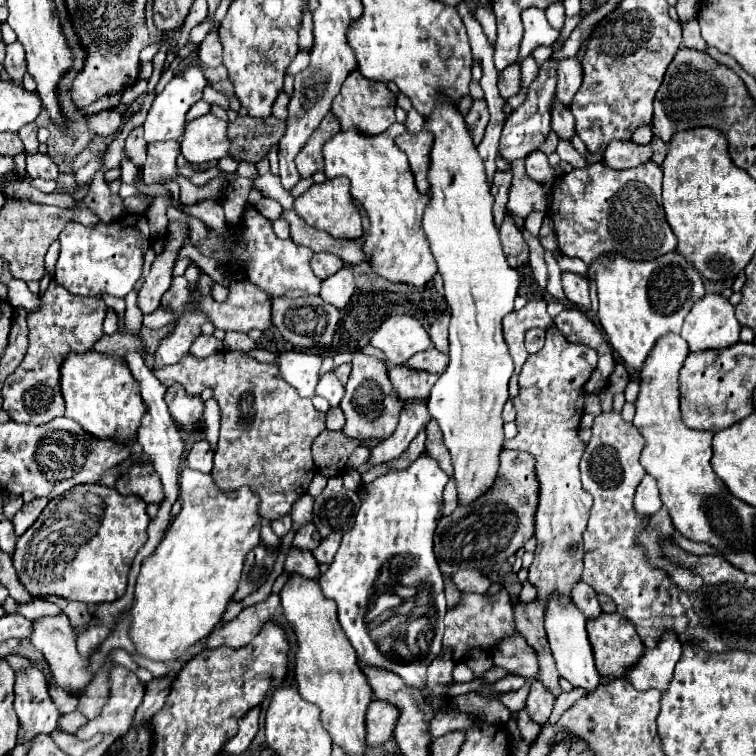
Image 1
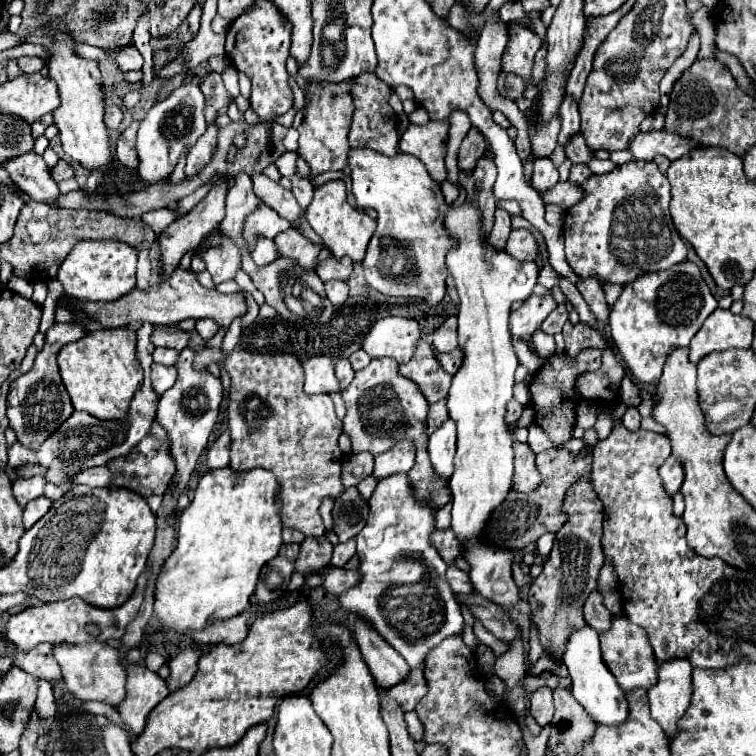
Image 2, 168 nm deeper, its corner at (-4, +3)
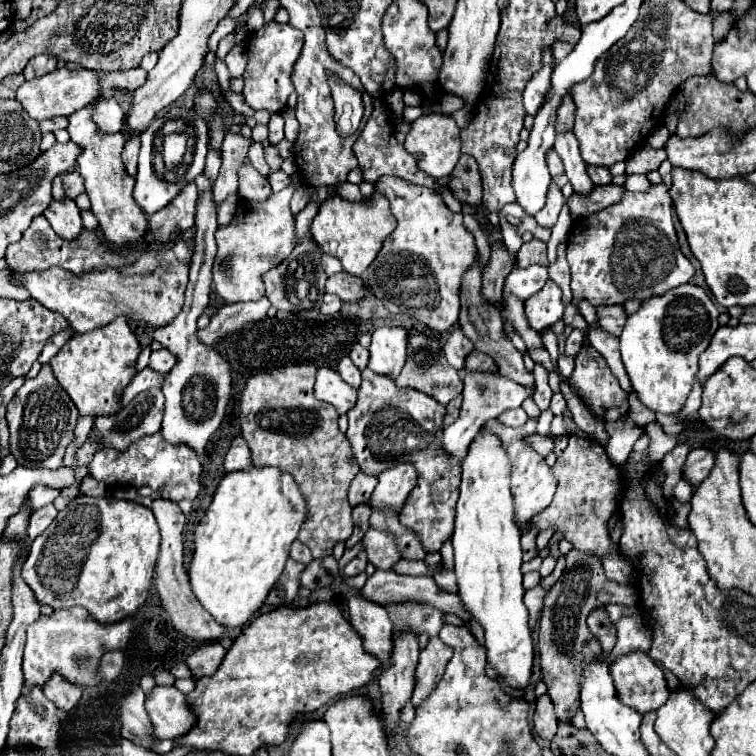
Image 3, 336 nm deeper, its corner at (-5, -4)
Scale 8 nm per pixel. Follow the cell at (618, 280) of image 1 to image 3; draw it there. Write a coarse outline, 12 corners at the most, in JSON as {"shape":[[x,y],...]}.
{"shape":[[683,284],[627,318],[621,356],[639,400],[677,414],[719,328]]}

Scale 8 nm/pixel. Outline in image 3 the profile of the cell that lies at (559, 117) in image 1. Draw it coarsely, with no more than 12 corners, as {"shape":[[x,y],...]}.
{"shape":[[589,166],[591,180],[595,186],[611,184],[609,168]]}

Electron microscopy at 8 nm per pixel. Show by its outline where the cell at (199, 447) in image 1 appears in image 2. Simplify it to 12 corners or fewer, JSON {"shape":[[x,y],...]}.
{"shape":[[222,433],[206,451],[208,467],[228,467],[230,435]]}

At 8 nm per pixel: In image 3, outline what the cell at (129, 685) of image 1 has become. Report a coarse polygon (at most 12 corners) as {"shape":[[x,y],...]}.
{"shape":[[155,686],[145,708],[159,740],[197,726],[187,696]]}

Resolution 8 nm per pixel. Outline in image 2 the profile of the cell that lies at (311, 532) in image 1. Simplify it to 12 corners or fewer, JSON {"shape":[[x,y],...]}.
{"shape":[[326,537],[300,543],[296,571],[316,573],[330,563],[332,543]]}

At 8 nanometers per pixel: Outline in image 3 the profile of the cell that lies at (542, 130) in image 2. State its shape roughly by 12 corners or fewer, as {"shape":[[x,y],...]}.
{"shape":[[555,150],[547,152],[551,176],[565,174],[561,158]]}

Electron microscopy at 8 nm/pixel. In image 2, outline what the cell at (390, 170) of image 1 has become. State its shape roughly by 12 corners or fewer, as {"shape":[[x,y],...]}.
{"shape":[[350,149],[378,213],[362,261],[392,297],[442,301],[448,205],[424,163]]}

